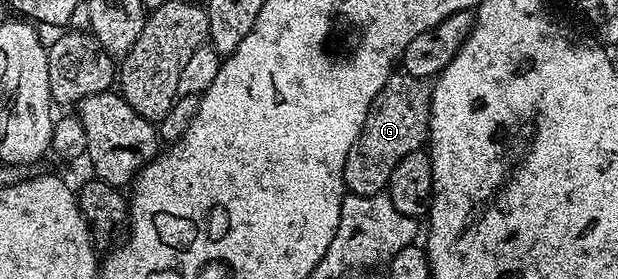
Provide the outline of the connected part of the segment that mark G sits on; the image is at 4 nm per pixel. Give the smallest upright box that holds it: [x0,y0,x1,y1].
[344,72,432,196]

